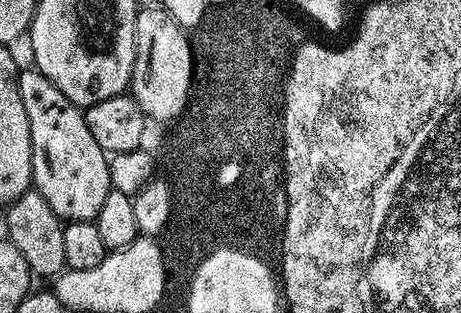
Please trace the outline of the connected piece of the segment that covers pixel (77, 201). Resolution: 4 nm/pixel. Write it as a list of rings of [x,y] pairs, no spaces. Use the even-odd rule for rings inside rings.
[[[33,67],[18,74],[20,99],[28,111],[32,139],[33,188],[63,222],[94,221],[112,188],[110,162],[105,149],[92,139],[85,112],[73,105],[44,74]]]

